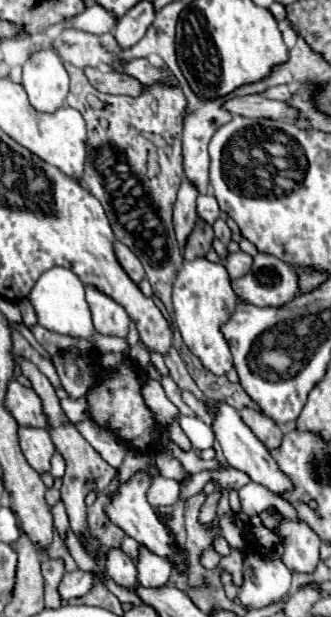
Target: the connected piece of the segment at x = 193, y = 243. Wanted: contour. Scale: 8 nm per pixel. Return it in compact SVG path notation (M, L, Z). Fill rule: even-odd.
M201 219L197 221L197 227L193 229L193 233L189 235L187 239L187 245L183 249L183 257L187 261L191 259L199 259L199 257L205 257L207 251L211 249L211 239L213 239L213 227L203 223Z

